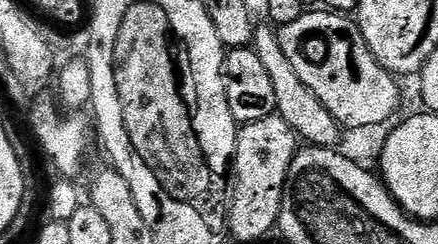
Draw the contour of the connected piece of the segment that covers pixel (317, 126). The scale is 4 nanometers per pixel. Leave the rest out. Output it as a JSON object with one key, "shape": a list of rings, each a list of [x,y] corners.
{"shape":[[[256,26],[255,36],[251,38],[251,47],[257,53],[257,57],[261,57],[265,70],[269,73],[275,96],[277,96],[277,105],[275,106],[277,114],[289,125],[289,129],[295,131],[296,136],[304,144],[313,147],[334,148],[335,142],[338,141],[339,134],[341,134],[338,121],[333,117],[333,113],[329,113],[329,109],[325,109],[325,105],[321,105],[321,101],[315,96],[313,89],[309,89],[309,85],[305,85],[305,81],[301,81],[301,77],[297,77],[297,73],[293,73],[293,65],[289,65],[289,61],[281,49],[278,30],[274,26],[266,26]]]}

